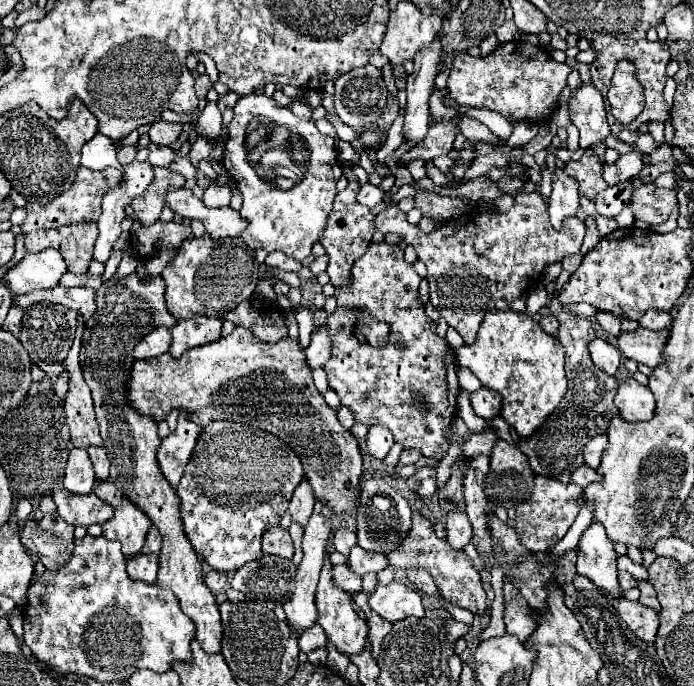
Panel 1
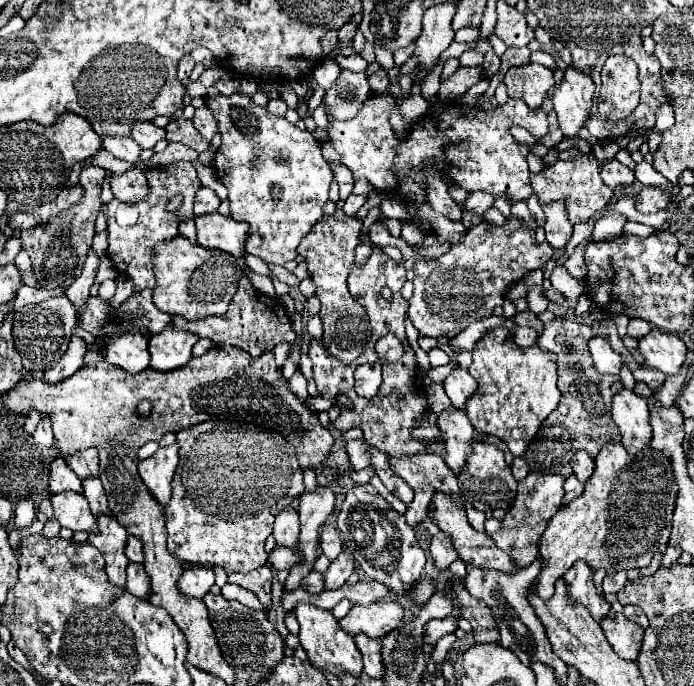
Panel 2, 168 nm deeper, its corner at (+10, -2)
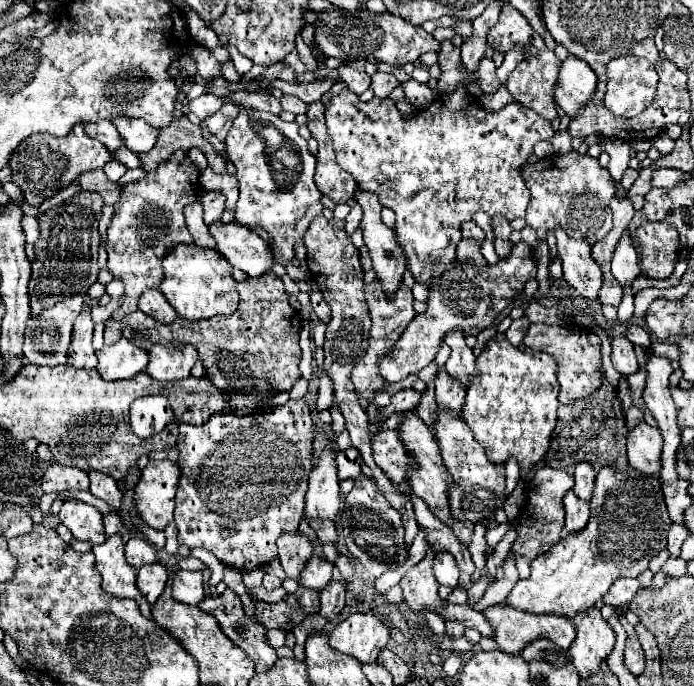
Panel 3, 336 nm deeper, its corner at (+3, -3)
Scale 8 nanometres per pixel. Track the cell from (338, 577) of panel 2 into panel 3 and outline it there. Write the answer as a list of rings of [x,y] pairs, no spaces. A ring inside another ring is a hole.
[[[332,580],[330,586],[326,586],[320,592],[320,612],[328,620],[334,620],[338,616],[338,612],[344,608],[344,604],[346,604],[346,586],[344,586],[344,582]]]

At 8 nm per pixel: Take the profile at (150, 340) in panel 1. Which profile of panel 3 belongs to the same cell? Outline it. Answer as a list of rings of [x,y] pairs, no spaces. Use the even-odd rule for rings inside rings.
[[[124,336],[112,346],[100,348],[96,356],[98,372],[104,380],[130,380],[148,366],[148,352]]]

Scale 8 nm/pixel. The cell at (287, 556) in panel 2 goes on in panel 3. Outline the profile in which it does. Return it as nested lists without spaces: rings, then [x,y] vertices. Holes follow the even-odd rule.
[[[312,556],[300,572],[300,584],[312,590],[324,590],[332,580],[332,564],[322,556]]]

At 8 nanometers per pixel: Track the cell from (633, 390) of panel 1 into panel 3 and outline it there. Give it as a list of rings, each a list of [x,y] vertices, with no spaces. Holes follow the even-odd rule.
[[[644,420],[628,432],[628,464],[642,474],[656,474],[660,470],[662,436],[660,430],[648,426]]]

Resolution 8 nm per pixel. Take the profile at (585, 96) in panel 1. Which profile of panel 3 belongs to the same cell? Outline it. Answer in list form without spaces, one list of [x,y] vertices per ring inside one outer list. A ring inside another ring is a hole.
[[[568,56],[562,62],[558,82],[554,88],[556,104],[570,118],[574,118],[578,114],[578,110],[594,96],[596,82],[598,82],[598,76],[584,60],[580,60],[576,56]]]

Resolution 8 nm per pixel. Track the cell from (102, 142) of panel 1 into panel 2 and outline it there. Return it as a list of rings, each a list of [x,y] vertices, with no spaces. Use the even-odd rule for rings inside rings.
[[[185,161],[161,165],[155,169],[145,171],[145,177],[149,179],[149,195],[141,199],[139,203],[123,203],[119,199],[111,199],[107,207],[107,235],[109,235],[109,247],[107,257],[113,261],[115,269],[123,275],[127,275],[133,281],[133,293],[143,291],[145,287],[155,287],[155,275],[151,269],[151,255],[153,247],[161,241],[173,239],[179,235],[177,225],[185,217],[193,217],[193,197],[197,189],[201,187],[195,167],[185,165]],[[181,195],[183,203],[175,211],[167,211],[167,203],[171,197]]]

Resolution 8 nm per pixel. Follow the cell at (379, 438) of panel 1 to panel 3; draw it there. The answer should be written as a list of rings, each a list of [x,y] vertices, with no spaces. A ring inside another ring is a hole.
[[[350,446],[348,450],[340,450],[338,456],[336,456],[336,462],[338,462],[338,478],[340,480],[346,480],[346,478],[356,478],[362,470],[362,456],[360,452]]]

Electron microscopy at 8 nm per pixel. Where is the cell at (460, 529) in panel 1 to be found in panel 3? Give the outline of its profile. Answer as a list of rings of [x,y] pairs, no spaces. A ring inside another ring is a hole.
[[[440,550],[436,554],[434,574],[436,574],[436,580],[440,584],[444,584],[444,586],[450,586],[450,588],[458,586],[458,574],[460,574],[460,570],[458,570],[458,564],[456,564],[456,560],[454,560],[454,556],[450,552]]]

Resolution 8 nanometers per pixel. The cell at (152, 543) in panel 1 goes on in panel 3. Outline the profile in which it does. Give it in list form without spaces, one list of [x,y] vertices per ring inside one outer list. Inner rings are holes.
[[[132,536],[128,540],[128,544],[126,544],[126,560],[134,568],[140,568],[144,564],[160,562],[158,550],[152,544],[148,544],[142,536]]]

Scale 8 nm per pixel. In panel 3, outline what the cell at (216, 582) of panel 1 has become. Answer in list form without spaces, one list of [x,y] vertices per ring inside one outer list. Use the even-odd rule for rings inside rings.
[[[178,570],[178,572],[174,574],[172,596],[174,596],[178,602],[184,602],[184,604],[198,604],[198,602],[204,598],[202,572]]]

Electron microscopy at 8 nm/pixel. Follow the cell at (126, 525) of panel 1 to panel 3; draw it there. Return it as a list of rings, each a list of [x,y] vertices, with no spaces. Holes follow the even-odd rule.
[[[112,534],[104,544],[92,548],[96,556],[96,568],[102,574],[104,592],[118,598],[132,598],[138,602],[140,612],[150,618],[150,604],[140,596],[136,588],[136,568],[132,568],[124,558],[122,536]]]

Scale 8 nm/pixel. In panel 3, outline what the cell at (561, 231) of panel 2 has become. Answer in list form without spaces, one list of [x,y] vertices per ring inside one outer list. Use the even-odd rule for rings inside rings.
[[[556,226],[554,232],[556,232],[558,258],[564,264],[566,282],[574,286],[584,298],[598,300],[598,292],[602,286],[602,272],[590,256],[590,244],[584,240],[570,238],[560,226]]]

